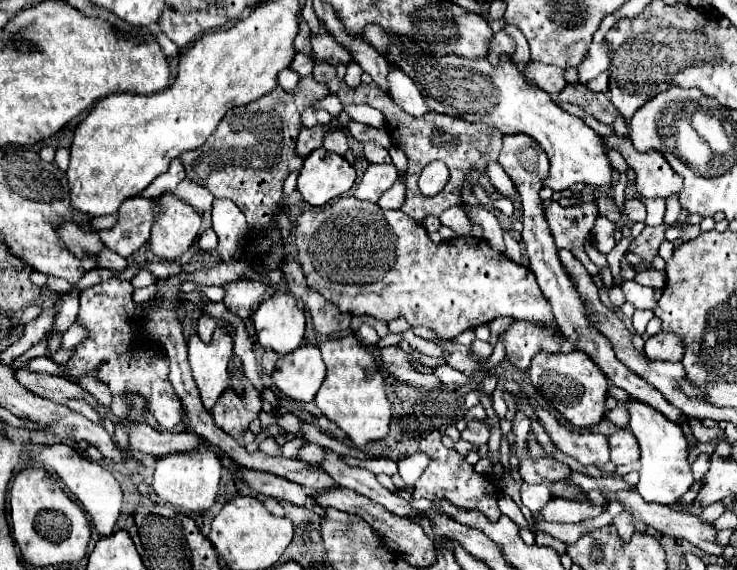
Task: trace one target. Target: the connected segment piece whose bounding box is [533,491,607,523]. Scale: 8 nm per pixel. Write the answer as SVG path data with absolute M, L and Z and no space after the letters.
M589 491L587 499L591 503L575 503L569 499L551 499L539 515L533 515L533 521L549 521L549 523L577 523L583 519L591 519L603 513L603 505L607 503L599 491Z

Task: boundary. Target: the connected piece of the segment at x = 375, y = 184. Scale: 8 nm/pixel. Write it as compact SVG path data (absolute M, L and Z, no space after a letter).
M369 165L359 187L355 189L355 197L363 201L377 203L379 197L397 181L395 165Z

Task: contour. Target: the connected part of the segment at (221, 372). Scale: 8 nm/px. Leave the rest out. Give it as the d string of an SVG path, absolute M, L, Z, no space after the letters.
M193 325L187 347L193 379L199 387L203 405L211 411L215 399L219 399L229 385L227 365L233 357L233 337L229 335L227 327L217 327L211 343L203 343L197 335L197 325Z

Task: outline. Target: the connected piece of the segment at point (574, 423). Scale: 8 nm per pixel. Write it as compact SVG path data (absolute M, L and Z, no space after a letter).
M581 351L573 353L539 353L531 361L529 367L529 379L531 385L537 389L537 393L559 411L561 417L575 429L575 431L587 431L595 427L603 415L605 415L605 399L607 399L607 377L595 363Z

